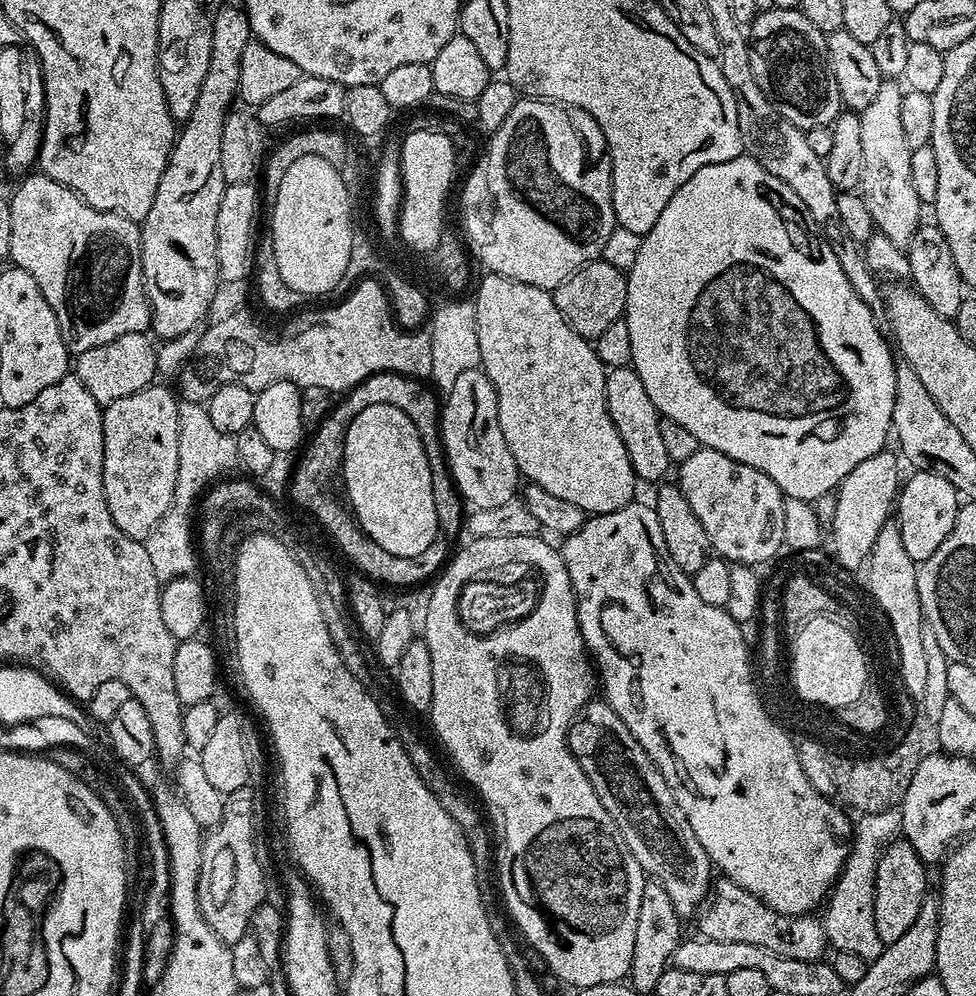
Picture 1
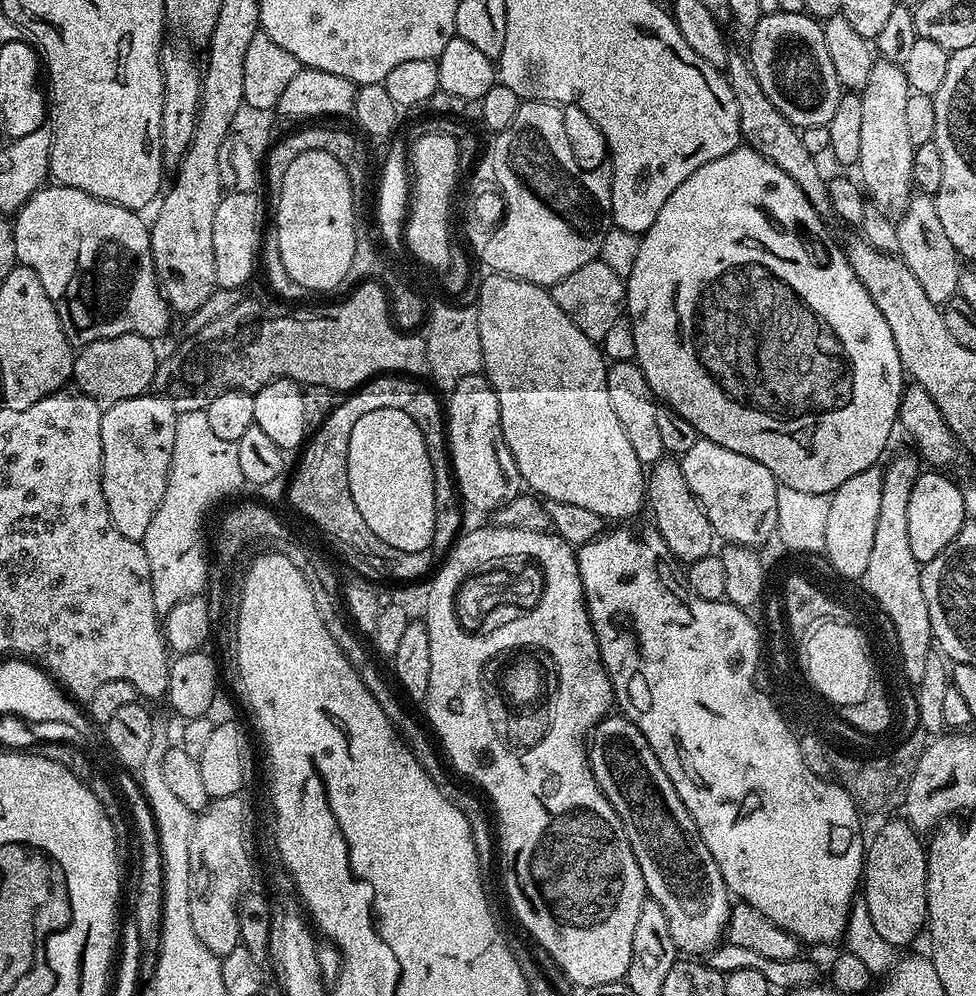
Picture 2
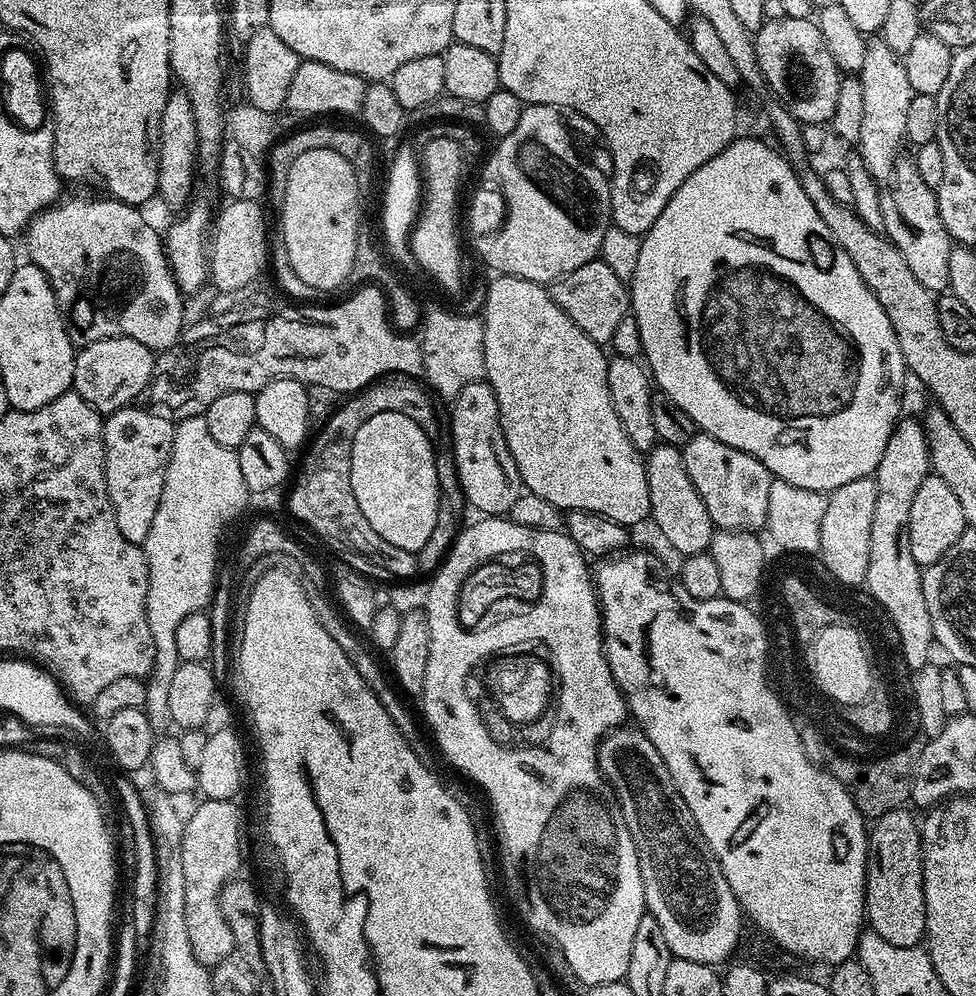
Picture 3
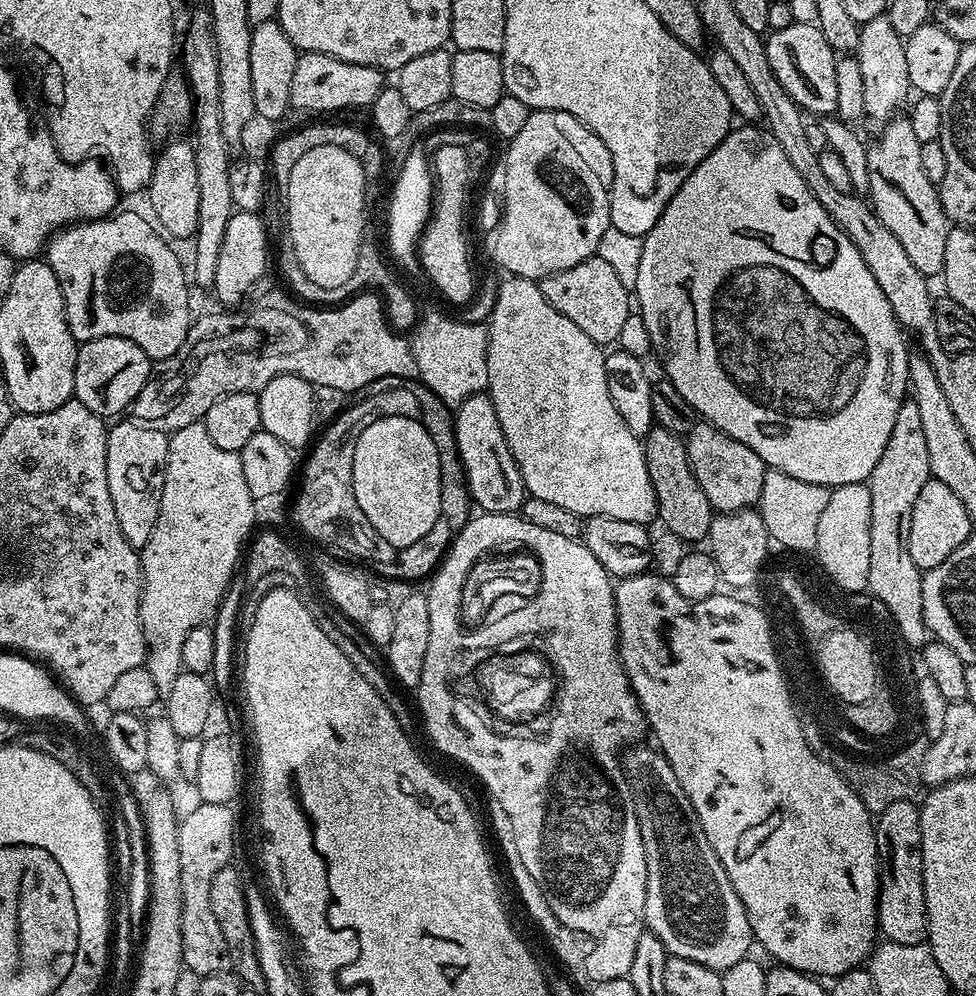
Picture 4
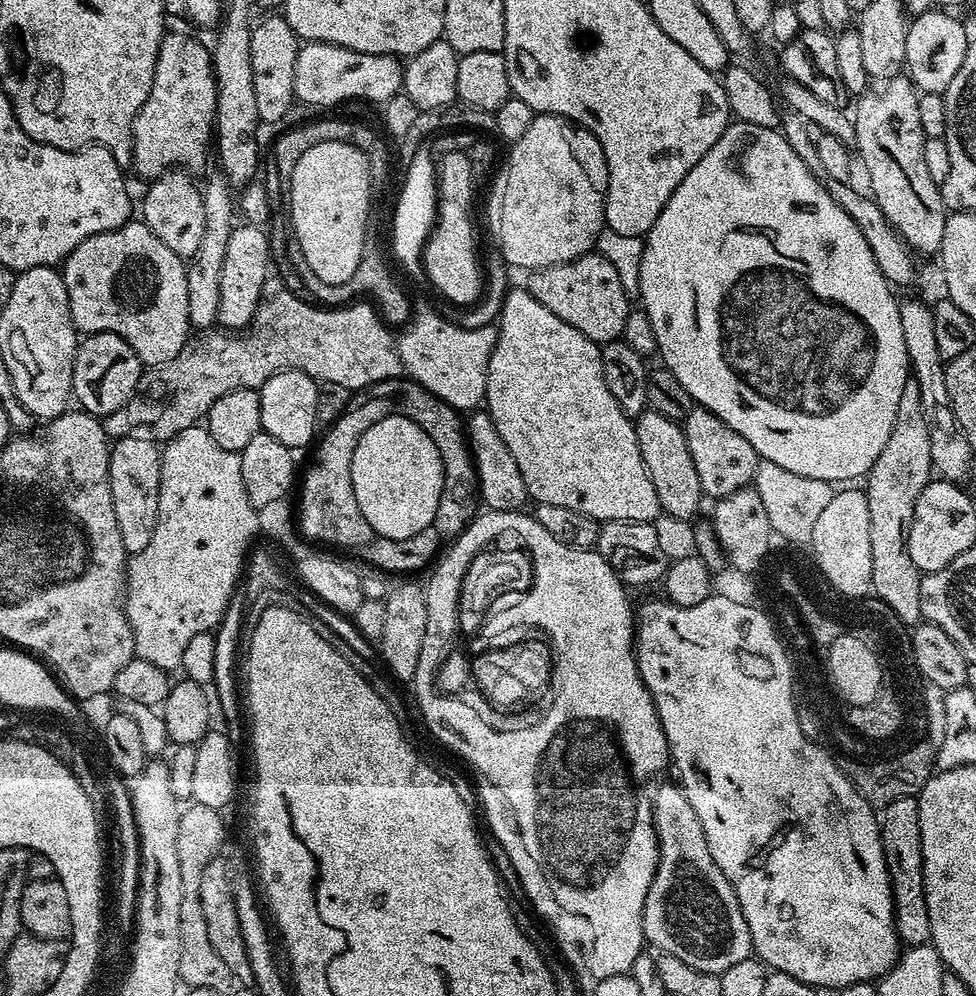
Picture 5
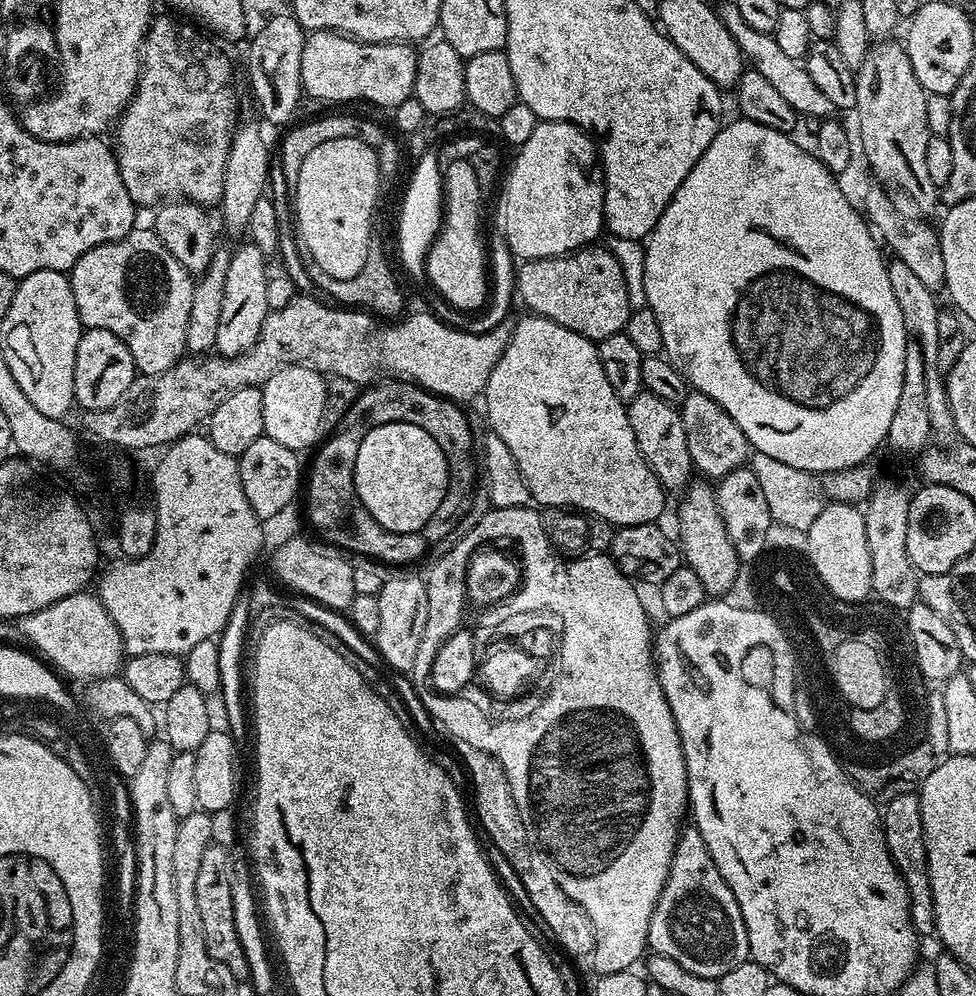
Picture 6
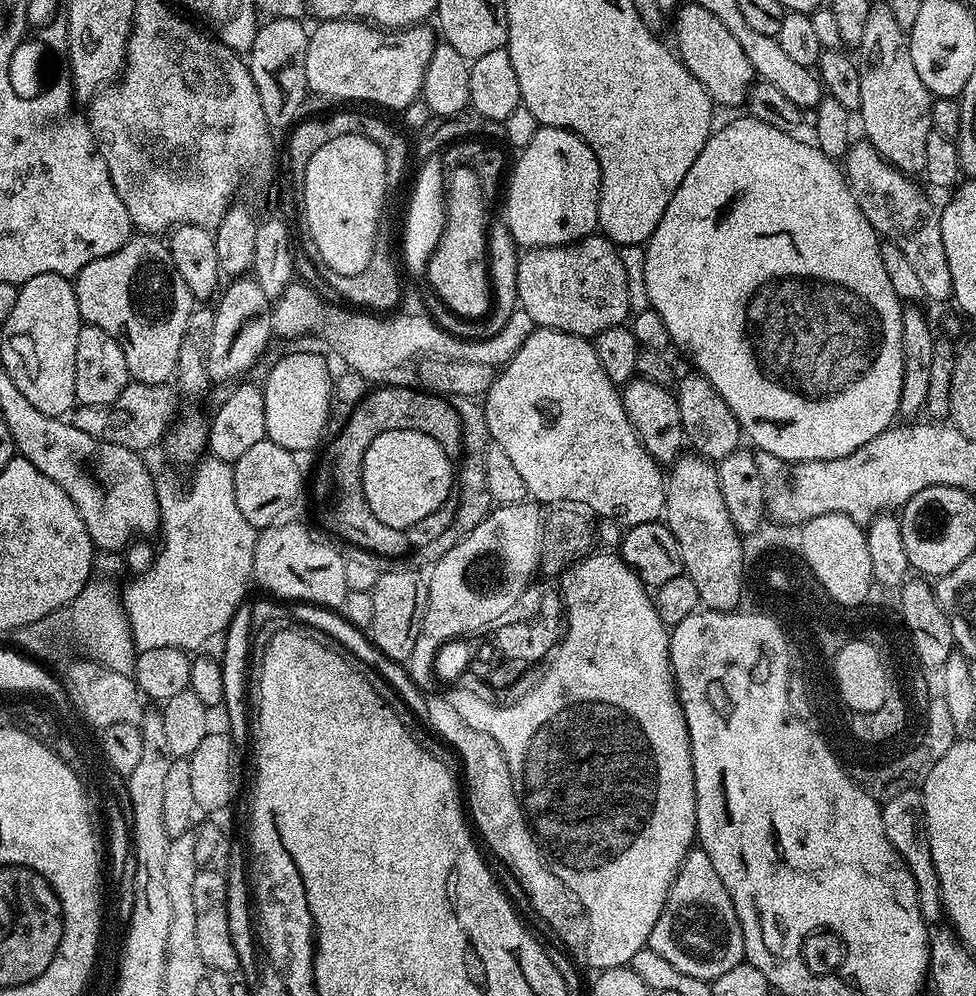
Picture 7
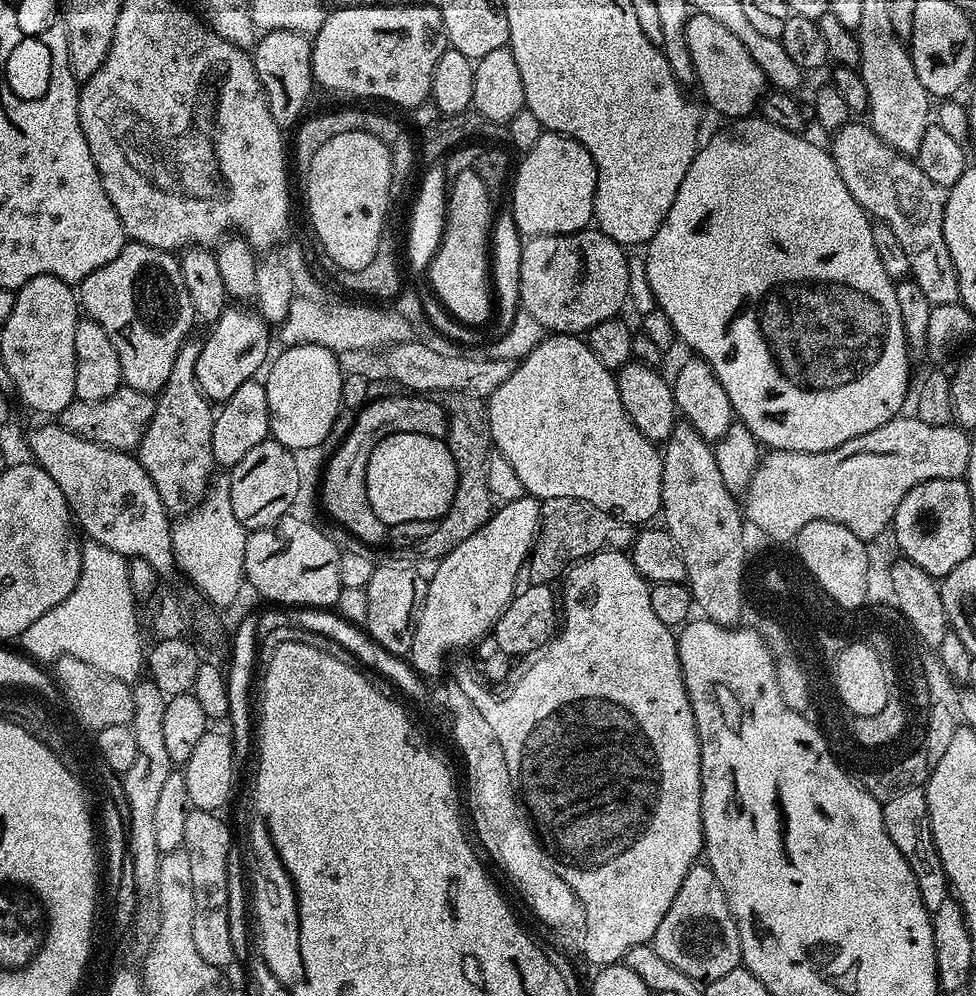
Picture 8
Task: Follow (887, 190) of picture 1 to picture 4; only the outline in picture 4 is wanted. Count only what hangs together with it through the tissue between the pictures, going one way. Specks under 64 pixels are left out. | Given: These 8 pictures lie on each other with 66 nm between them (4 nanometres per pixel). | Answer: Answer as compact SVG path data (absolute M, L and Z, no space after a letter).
M883 14L860 24L860 37L854 55L862 70L862 83L866 85L866 91L863 93L866 98L864 115L869 121L872 119L887 122L893 119L899 113L896 111L900 107L903 109L909 99L905 43L905 37L900 36L898 30L894 30L894 26L890 26L887 15Z

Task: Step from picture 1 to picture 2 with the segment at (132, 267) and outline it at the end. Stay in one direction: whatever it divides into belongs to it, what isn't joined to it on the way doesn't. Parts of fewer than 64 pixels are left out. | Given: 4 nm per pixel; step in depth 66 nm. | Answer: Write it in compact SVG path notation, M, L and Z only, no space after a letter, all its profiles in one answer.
M55 182L38 189L20 208L19 212L15 213L14 219L12 220L12 229L14 230L14 246L18 250L20 264L23 267L34 270L34 274L38 274L38 282L42 282L42 287L46 289L46 294L49 296L50 302L54 302L54 310L58 314L58 322L62 322L62 330L66 334L69 344L83 346L90 342L98 342L102 338L114 338L122 334L138 334L142 338L155 341L157 339L156 336L162 335L167 330L170 309L168 307L168 301L160 293L160 283L156 280L156 267L152 261L152 234L150 224L147 219L144 221L140 216L143 215L139 211L131 208L123 208L105 200L99 200L82 190L67 188L66 185Z

